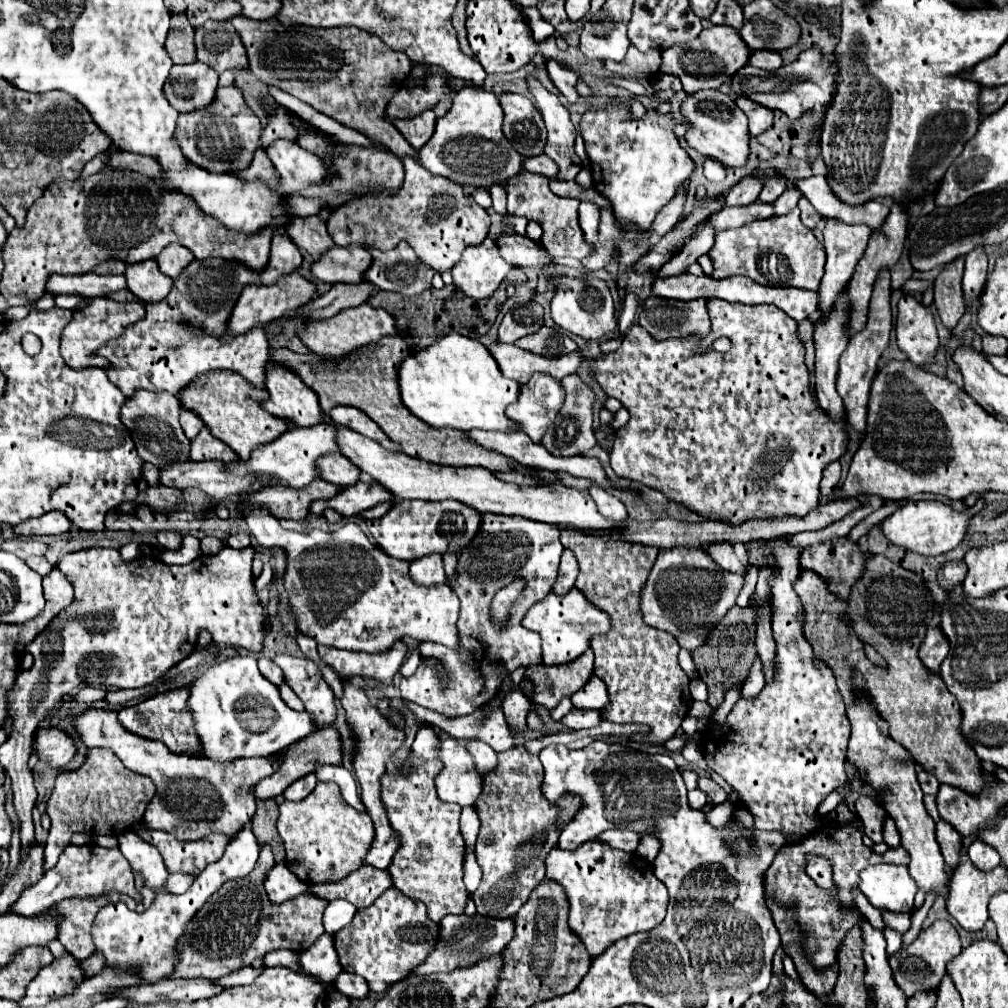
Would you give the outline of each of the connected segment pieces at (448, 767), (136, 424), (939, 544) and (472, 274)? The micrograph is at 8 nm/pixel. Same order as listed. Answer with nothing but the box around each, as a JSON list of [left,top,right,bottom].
[[436,738,482,807],[122,391,192,469],[880,497,984,555],[452,237,512,299]]

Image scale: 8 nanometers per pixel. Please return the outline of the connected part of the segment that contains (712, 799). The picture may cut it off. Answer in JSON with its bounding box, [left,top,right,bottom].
[698,777,726,805]

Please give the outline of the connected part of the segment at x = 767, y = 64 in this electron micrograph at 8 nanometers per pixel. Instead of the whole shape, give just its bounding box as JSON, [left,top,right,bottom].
[750,49,784,71]

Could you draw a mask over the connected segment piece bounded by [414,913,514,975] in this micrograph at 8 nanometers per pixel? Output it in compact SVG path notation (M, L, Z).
M446 915L440 921L440 941L428 959L414 969L416 975L430 975L438 971L452 971L458 967L470 967L478 963L478 957L488 957L492 953L502 951L514 937L514 919L494 919L482 915Z

